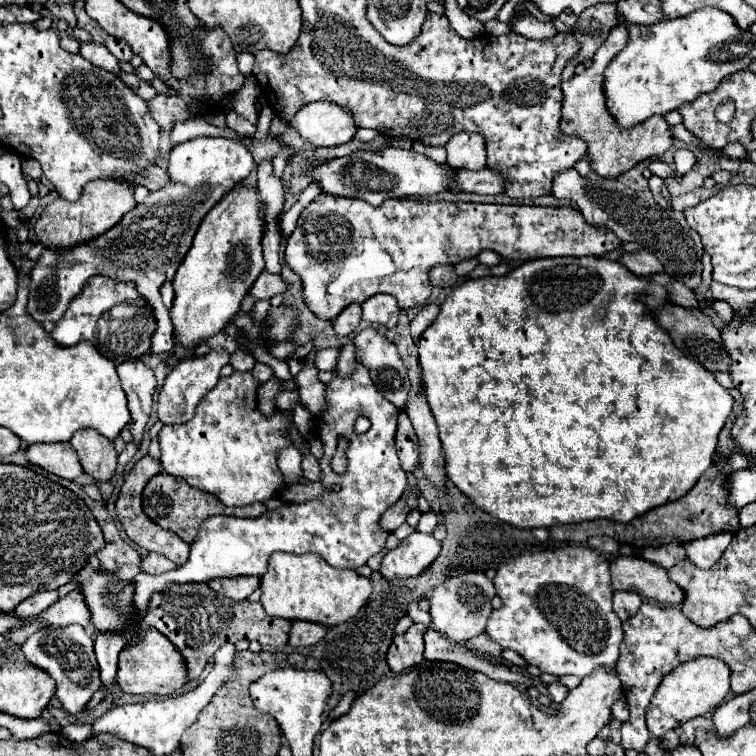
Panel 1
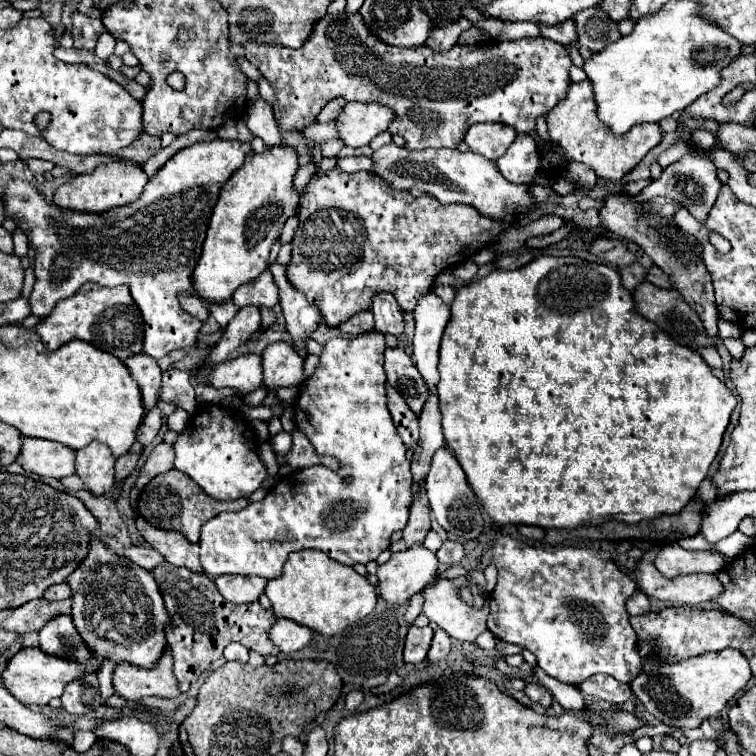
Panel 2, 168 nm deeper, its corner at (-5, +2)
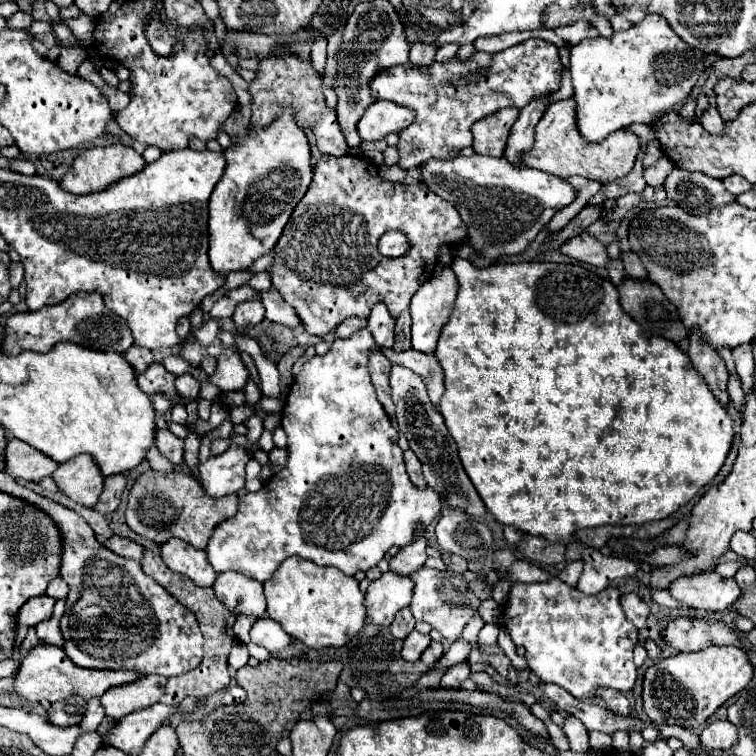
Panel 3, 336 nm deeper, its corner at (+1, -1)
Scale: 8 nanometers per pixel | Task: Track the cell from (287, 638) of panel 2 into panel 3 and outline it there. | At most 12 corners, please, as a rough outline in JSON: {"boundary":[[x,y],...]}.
{"boundary":[[270,617],[252,625],[250,639],[270,653],[286,649],[288,633]]}

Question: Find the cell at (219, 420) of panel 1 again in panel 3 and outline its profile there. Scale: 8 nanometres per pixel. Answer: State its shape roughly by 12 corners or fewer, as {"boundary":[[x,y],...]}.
{"boundary":[[232,443],[198,463],[198,481],[212,499],[244,487],[246,451]]}

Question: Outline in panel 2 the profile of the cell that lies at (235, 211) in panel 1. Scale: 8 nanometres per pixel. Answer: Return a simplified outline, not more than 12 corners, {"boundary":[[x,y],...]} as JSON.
{"boundary":[[252,152],[222,186],[194,288],[210,302],[266,270],[296,212],[298,154]]}

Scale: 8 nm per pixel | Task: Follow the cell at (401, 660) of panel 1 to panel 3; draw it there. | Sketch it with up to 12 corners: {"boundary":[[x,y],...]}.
{"boundary":[[416,629],[404,639],[402,659],[418,661],[430,637]]}

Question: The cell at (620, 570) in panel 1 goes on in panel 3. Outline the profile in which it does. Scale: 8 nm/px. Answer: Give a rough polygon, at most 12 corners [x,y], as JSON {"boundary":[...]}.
{"boundary":[[714,571],[680,577],[676,601],[704,611],[726,609],[742,589]]}

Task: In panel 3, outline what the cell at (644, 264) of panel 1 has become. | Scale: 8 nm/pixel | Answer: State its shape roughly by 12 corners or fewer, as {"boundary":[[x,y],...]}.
{"boundary":[[588,233],[560,251],[582,263],[606,267],[606,245]]}

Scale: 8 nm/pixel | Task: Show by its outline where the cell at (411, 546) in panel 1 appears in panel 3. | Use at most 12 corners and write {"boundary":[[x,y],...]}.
{"boundary":[[382,573],[366,591],[368,617],[390,625],[410,605],[410,575]]}

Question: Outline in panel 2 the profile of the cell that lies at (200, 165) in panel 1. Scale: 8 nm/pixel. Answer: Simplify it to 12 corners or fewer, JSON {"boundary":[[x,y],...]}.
{"boundary":[[198,142],[104,214],[10,180],[32,314],[128,284],[144,352],[194,346],[178,296],[250,144]]}

